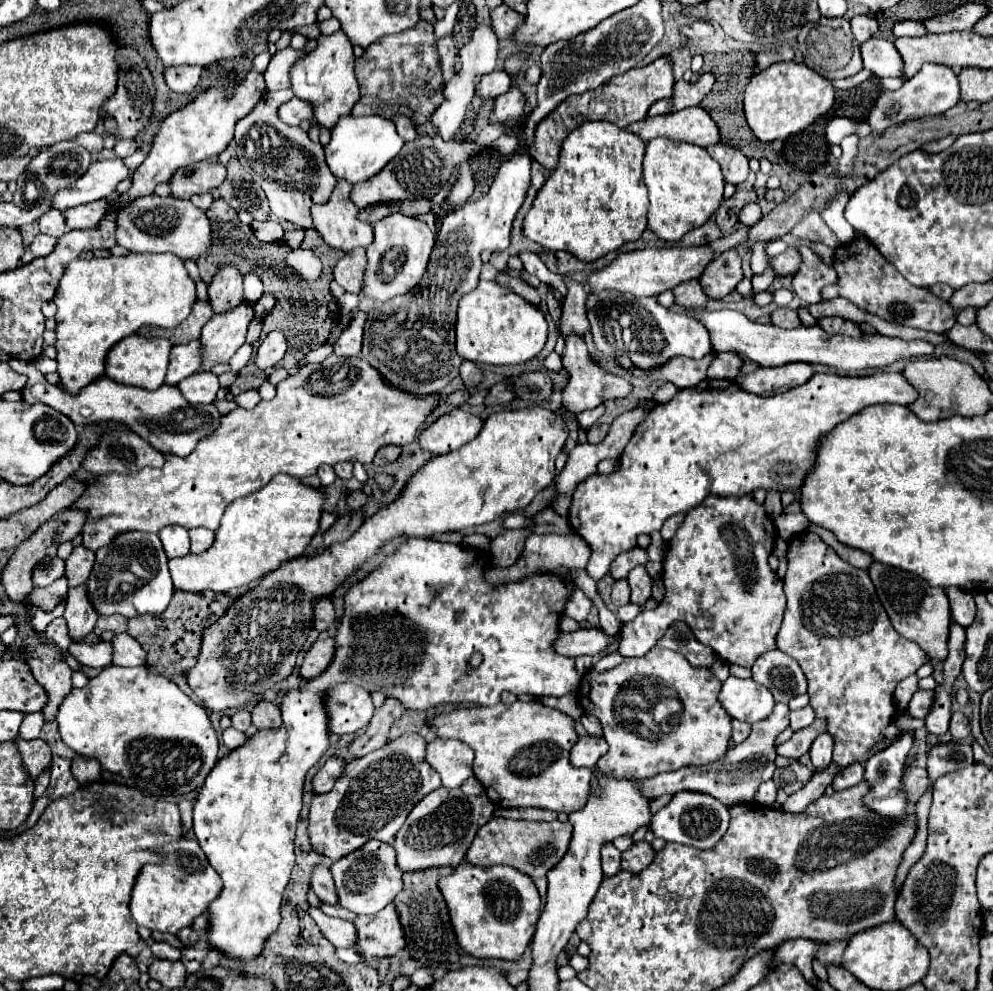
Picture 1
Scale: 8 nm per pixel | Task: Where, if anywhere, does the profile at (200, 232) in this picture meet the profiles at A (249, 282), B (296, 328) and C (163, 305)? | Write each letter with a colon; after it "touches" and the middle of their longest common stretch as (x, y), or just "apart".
A: apart
B: touches (210, 235)
C: touches (158, 252)

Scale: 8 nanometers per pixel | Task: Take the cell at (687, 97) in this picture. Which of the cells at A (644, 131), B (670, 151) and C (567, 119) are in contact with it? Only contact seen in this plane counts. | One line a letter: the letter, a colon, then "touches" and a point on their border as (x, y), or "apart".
A: touches (685, 108)
B: apart
C: touches (672, 90)

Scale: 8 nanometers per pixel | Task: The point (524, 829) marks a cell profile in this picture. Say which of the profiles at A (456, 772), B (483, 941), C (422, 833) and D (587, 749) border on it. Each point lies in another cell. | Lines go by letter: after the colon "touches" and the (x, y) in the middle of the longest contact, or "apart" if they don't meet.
A: apart
B: touches (500, 865)
C: touches (474, 836)
D: apart

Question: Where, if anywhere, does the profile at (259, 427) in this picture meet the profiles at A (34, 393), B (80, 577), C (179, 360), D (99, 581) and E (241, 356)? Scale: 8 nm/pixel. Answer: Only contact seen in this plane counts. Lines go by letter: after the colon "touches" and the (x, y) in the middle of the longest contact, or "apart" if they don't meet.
A: touches (196, 444)
B: touches (87, 548)
C: apart
D: touches (126, 532)
E: apart

